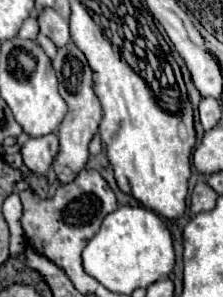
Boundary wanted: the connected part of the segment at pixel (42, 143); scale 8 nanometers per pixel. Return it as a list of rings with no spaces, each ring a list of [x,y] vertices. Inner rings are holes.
[[[49,134],[49,136],[45,136],[45,138],[33,138],[33,140],[29,140],[29,142],[21,148],[21,156],[23,156],[25,166],[27,166],[33,174],[43,176],[43,174],[49,172],[57,150],[59,150],[57,136],[55,136],[55,134]]]

